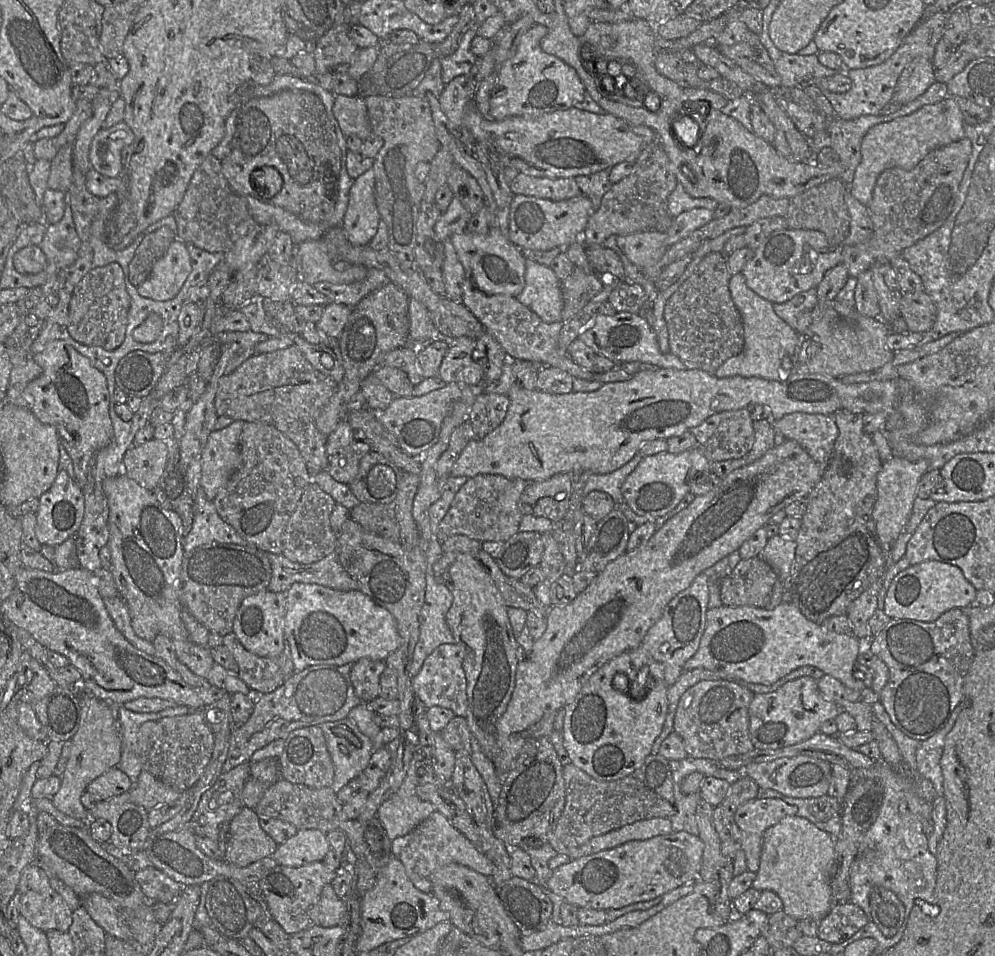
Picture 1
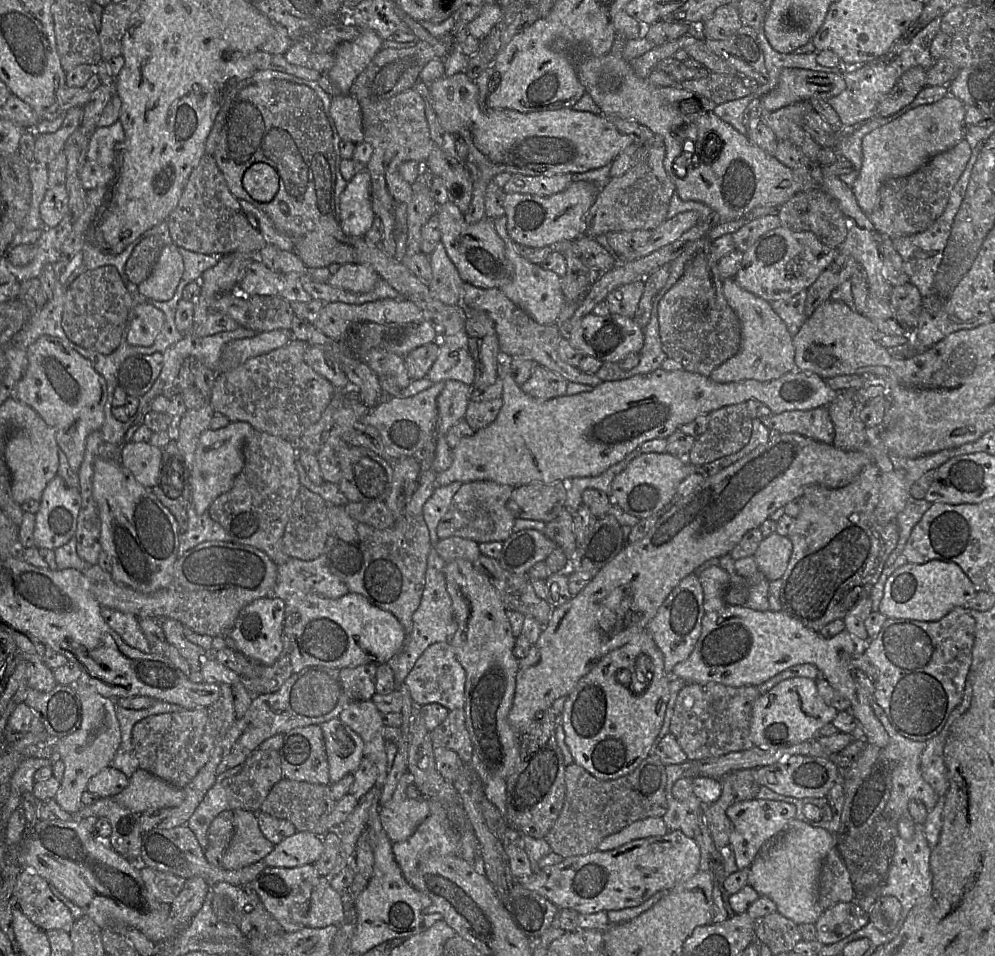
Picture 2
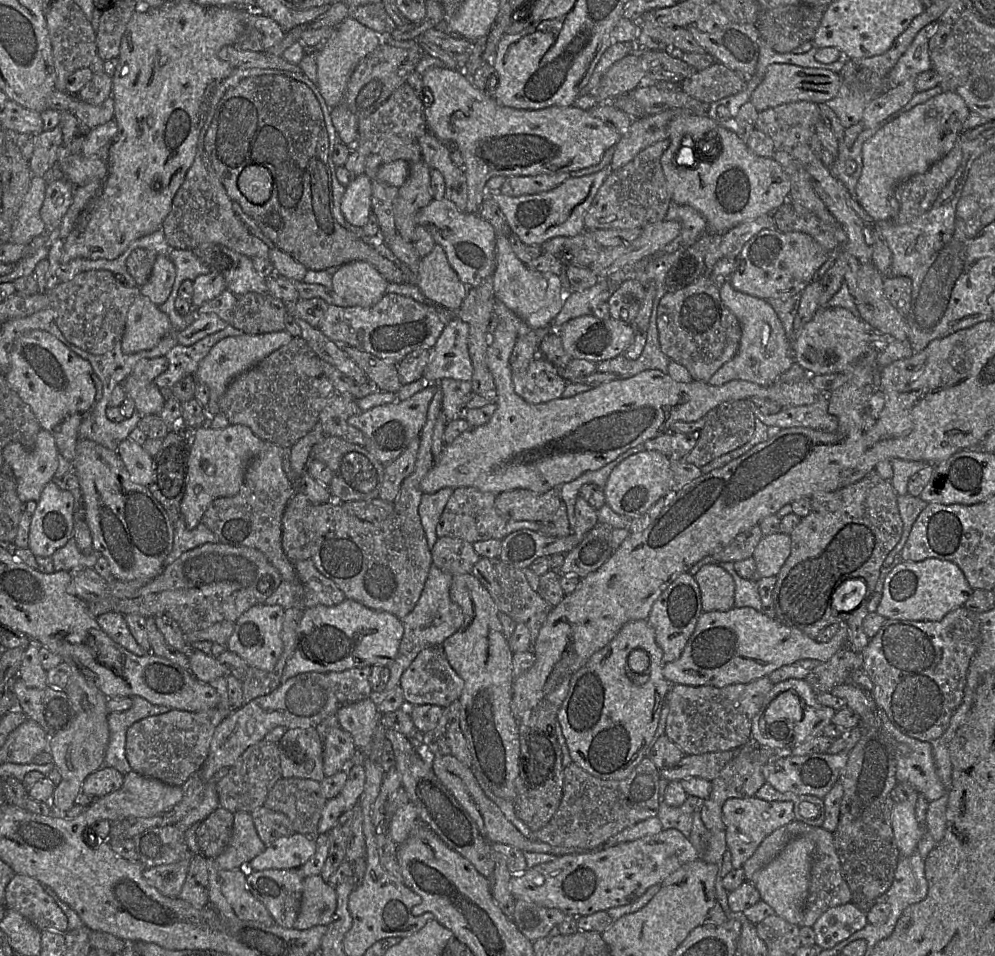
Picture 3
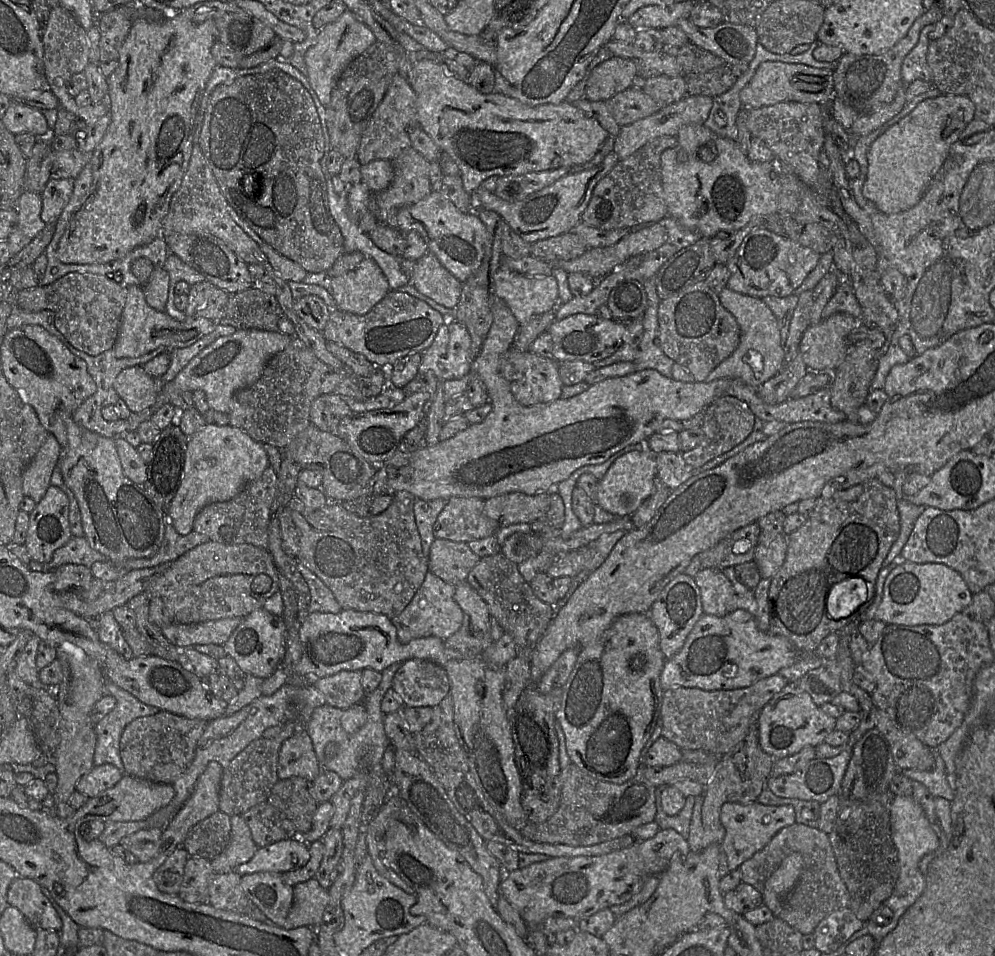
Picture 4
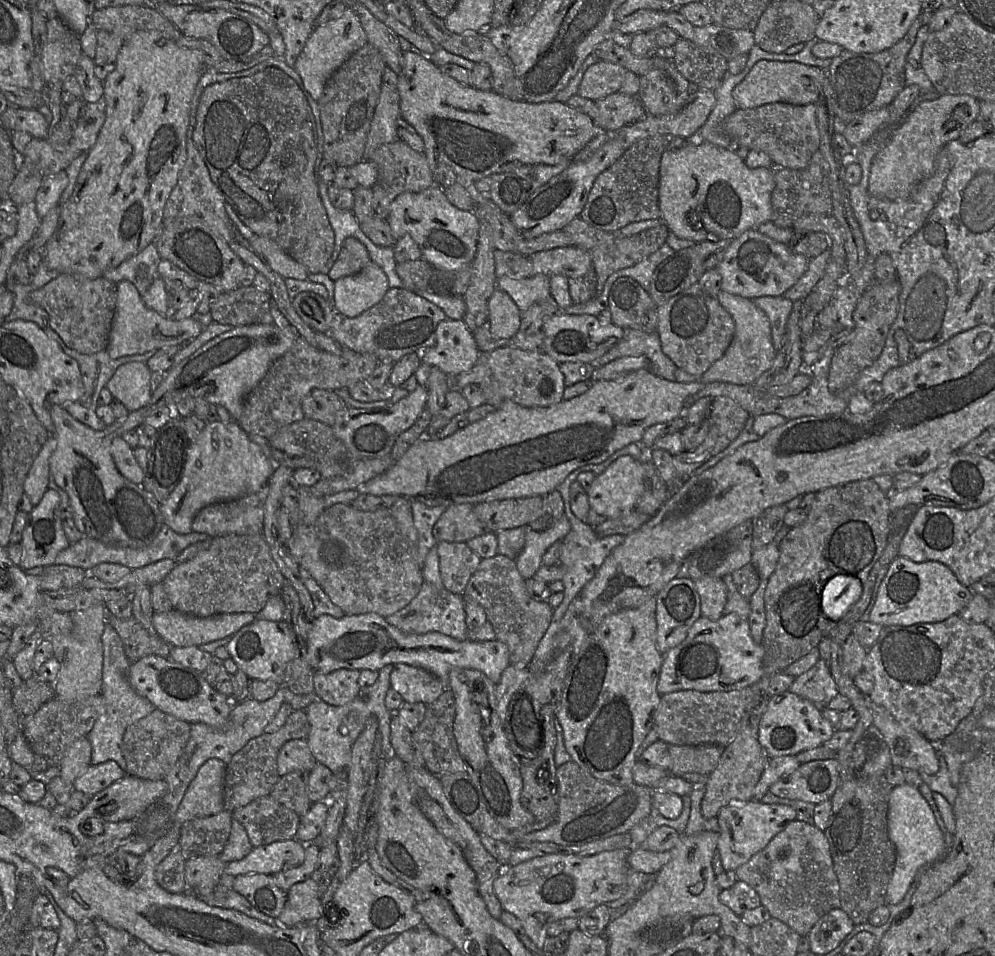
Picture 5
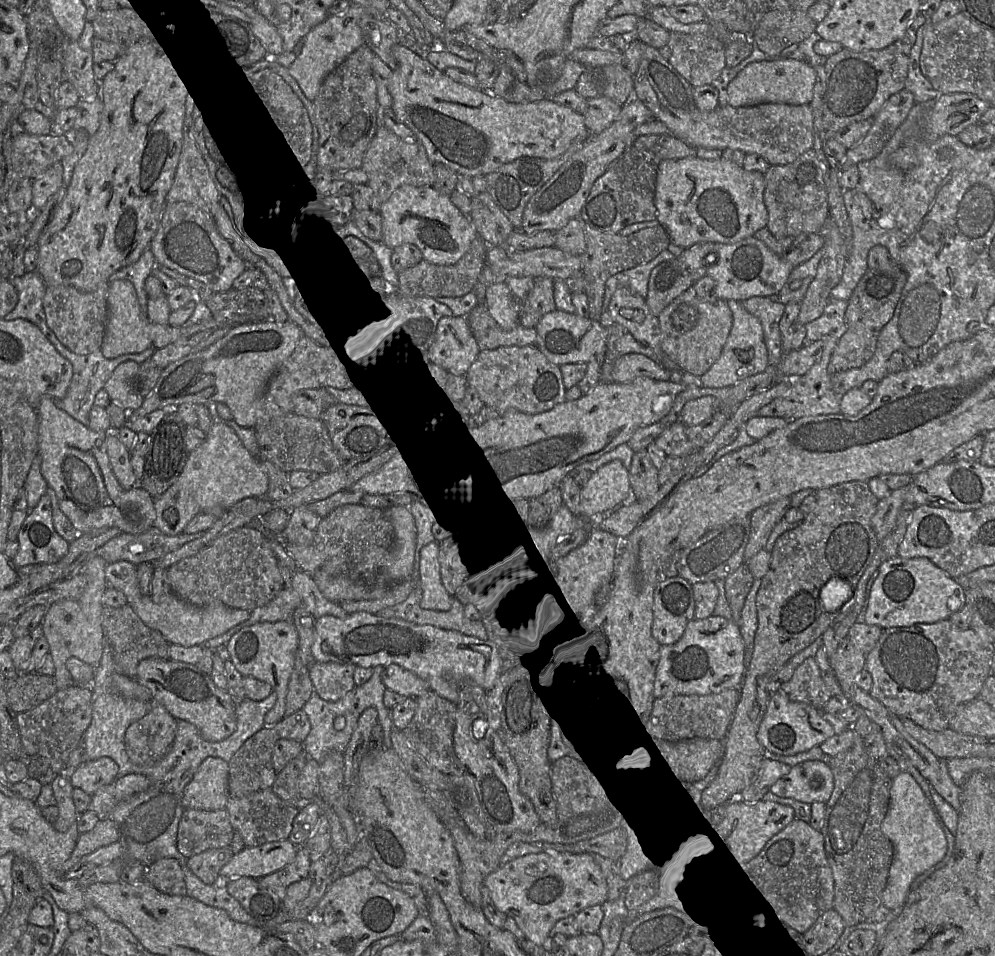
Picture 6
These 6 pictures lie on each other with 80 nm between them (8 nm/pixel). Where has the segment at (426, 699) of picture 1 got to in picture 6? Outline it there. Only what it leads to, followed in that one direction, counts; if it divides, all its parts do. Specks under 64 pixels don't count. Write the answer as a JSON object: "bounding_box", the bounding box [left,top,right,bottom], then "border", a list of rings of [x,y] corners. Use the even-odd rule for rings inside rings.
{"bounding_box":[382,664,431,698],"border":[[[391,664],[385,668],[382,672],[382,681],[387,689],[406,698],[416,698],[431,690],[427,681],[398,664]]]}

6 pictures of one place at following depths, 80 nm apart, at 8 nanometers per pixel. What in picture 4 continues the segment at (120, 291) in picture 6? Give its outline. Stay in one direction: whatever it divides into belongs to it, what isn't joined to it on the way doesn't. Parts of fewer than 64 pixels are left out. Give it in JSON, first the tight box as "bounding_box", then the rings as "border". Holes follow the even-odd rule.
{"bounding_box":[113,285,216,358],"border":[[[136,285],[127,287],[126,303],[122,312],[120,328],[113,346],[117,358],[139,357],[165,346],[169,350],[185,348],[212,332],[216,322],[207,318],[191,316],[185,321],[174,320],[166,311],[160,312],[146,302],[142,288]]]}

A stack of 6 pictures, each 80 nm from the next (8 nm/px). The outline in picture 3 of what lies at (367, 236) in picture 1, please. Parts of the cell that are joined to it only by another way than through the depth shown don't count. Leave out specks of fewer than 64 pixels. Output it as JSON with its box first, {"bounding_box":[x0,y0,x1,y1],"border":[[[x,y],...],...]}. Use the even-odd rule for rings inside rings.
{"bounding_box":[341,173,372,227],"border":[[[363,173],[356,176],[346,187],[342,198],[341,210],[353,226],[363,227],[372,211],[371,179]]]}

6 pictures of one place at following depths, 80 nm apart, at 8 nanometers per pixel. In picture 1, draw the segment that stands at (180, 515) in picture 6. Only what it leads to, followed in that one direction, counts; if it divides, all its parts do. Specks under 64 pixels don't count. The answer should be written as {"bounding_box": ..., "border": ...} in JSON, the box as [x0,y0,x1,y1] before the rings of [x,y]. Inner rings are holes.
{"bounding_box":[200,421,243,501],"border":[[[233,421],[227,427],[212,431],[202,452],[200,485],[213,501],[230,476],[240,467],[240,436],[243,424]]]}

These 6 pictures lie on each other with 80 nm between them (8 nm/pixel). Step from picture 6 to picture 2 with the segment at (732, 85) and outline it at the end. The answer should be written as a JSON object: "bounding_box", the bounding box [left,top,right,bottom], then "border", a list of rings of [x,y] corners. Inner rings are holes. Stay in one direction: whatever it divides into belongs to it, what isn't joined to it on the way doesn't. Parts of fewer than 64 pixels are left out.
{"bounding_box":[761,68,845,112],"border":[[[784,68],[777,85],[761,96],[761,104],[765,112],[771,112],[798,101],[809,101],[812,97],[829,99],[845,88],[841,74]]]}

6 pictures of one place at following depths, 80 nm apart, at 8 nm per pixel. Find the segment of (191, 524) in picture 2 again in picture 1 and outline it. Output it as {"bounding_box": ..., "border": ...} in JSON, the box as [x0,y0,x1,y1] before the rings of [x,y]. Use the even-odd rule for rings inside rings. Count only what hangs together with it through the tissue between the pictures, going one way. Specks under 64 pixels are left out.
{"bounding_box":[182,484,251,552],"border":[[[199,484],[194,503],[192,528],[185,538],[182,537],[183,551],[188,552],[211,542],[251,545],[220,517],[213,501],[206,497]]]}

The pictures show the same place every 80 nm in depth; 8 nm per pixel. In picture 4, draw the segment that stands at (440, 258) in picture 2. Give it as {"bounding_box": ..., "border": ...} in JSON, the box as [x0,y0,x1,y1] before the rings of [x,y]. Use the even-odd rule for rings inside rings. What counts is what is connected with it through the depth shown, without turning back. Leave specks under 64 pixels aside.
{"bounding_box":[410,252,463,309],"border":[[[431,252],[416,261],[410,283],[420,293],[446,308],[454,309],[460,301],[463,283]]]}

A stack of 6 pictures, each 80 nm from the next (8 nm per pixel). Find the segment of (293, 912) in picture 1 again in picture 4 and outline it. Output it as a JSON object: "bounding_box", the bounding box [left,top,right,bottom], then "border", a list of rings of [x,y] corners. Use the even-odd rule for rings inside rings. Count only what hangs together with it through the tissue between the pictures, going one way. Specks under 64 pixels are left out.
{"bounding_box":[241,872,293,926],"border":[[[256,872],[241,877],[241,887],[247,897],[277,926],[283,925],[293,902],[293,887],[286,884],[282,873]]]}

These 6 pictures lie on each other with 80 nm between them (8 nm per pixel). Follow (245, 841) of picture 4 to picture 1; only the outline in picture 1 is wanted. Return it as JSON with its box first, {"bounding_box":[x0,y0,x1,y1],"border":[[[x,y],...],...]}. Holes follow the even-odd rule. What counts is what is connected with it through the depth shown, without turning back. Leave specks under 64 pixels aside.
{"bounding_box":[224,809,278,867],"border":[[[243,809],[232,819],[225,843],[224,860],[238,867],[273,855],[278,845],[262,829],[254,809]]]}

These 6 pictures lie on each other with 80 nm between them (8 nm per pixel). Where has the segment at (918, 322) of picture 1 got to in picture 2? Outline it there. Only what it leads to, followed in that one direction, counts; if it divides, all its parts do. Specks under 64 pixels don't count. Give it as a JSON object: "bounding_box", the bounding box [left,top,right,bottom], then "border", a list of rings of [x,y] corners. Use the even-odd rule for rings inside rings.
{"bounding_box":[890,282,922,329],"border":[[[911,282],[894,286],[890,294],[890,305],[901,323],[916,329],[922,309],[919,289]]]}

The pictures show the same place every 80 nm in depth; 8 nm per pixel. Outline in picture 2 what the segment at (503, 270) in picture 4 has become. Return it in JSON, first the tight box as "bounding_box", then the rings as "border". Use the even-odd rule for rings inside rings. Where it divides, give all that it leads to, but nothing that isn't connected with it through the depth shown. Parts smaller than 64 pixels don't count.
{"bounding_box":[494,215,565,325],"border":[[[503,215],[494,221],[495,229],[505,244],[505,255],[512,265],[511,280],[499,289],[512,302],[528,313],[537,323],[549,325],[557,322],[565,303],[561,288],[561,277],[551,270],[528,261],[514,247],[514,242],[507,231],[507,216]]]}

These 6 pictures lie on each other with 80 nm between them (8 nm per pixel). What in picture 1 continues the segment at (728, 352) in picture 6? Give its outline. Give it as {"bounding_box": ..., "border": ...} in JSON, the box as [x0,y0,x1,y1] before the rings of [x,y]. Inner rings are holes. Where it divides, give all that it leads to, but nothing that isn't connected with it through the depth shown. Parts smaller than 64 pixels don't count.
{"bounding_box":[713,272,801,380],"border":[[[741,272],[730,277],[728,286],[742,319],[744,346],[740,353],[724,361],[713,374],[718,378],[743,376],[769,380],[787,379],[792,374],[792,350],[797,355],[798,362],[801,336],[775,313],[773,303],[747,286]]]}

